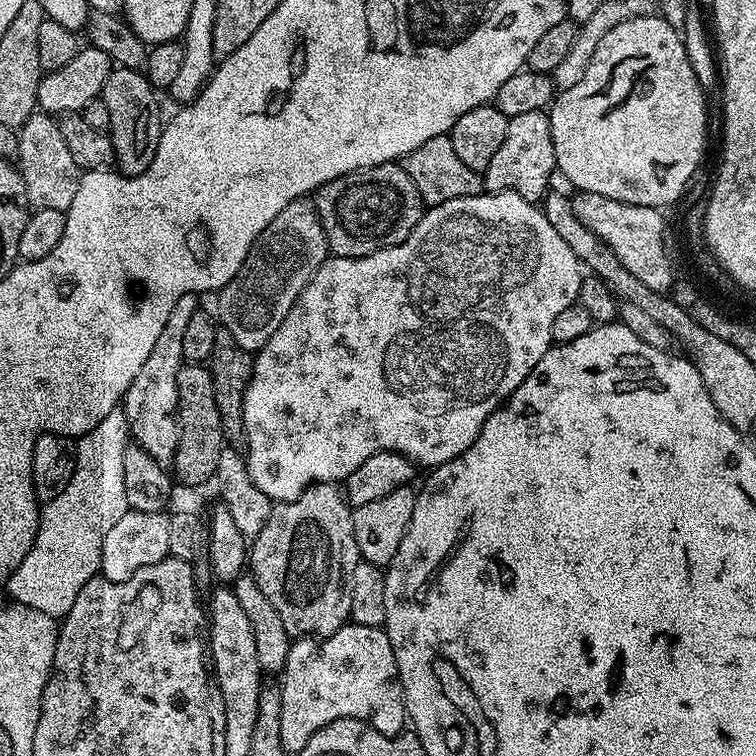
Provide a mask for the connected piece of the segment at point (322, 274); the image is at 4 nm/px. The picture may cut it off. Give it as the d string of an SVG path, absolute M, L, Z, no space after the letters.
M488 192L479 196L463 196L462 198L454 198L450 202L433 204L425 211L424 217L418 222L418 226L414 226L414 230L401 244L380 248L378 251L365 256L329 255L322 267L314 274L314 278L310 278L310 282L302 290L300 297L294 302L290 314L286 314L286 318L282 318L282 326L278 326L278 330L274 330L272 337L260 347L259 352L255 353L252 362L252 377L244 391L244 421L246 422L246 438L248 439L248 451L246 453L248 473L254 486L258 486L258 490L262 490L262 494L266 494L273 502L287 502L297 500L311 484L330 484L347 480L350 474L354 474L354 470L358 470L358 466L362 466L362 462L366 462L366 458L370 458L376 452L401 452L407 460L424 470L437 468L440 464L458 458L458 454L462 454L478 438L486 418L490 418L493 410L499 408L507 400L509 394L524 381L526 374L530 374L530 370L534 370L534 366L538 366L542 354L546 354L548 349L552 347L554 318L558 318L558 314L562 314L562 310L566 310L566 306L579 301L581 279L582 265L580 259L574 254L574 250L570 250L570 246L566 246L566 242L562 242L562 237L554 231L554 226L550 226L550 222L546 222L543 211L533 201L522 198L513 192Z

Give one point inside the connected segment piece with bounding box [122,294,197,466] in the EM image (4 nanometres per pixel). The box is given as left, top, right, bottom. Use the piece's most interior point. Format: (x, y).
(152, 404)

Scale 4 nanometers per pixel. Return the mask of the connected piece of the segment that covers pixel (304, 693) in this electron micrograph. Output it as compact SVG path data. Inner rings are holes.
M347 623L343 624L337 632L323 637L319 641L320 649L316 652L317 641L312 638L296 638L293 639L290 646L290 654L286 654L286 666L282 673L284 684L279 685L280 697L282 698L282 746L285 753L294 754L298 750L302 750L302 746L306 746L306 742L310 742L310 738L318 730L322 730L330 722L341 720L342 718L354 718L361 720L370 725L374 730L378 730L378 734L386 734L387 736L398 736L405 731L406 725L409 723L408 711L406 710L406 702L404 701L404 691L400 685L400 675L398 674L398 662L394 658L394 646L390 646L390 638L383 627L375 628L374 626L362 626L361 624Z

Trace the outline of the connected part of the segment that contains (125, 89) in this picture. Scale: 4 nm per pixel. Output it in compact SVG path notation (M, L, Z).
M119 66L113 67L106 78L106 86L99 94L99 99L106 102L106 110L110 110L108 132L112 138L114 164L125 176L142 174L146 166L154 162L162 127L160 104L156 101L156 96L157 89L152 87L143 71Z

